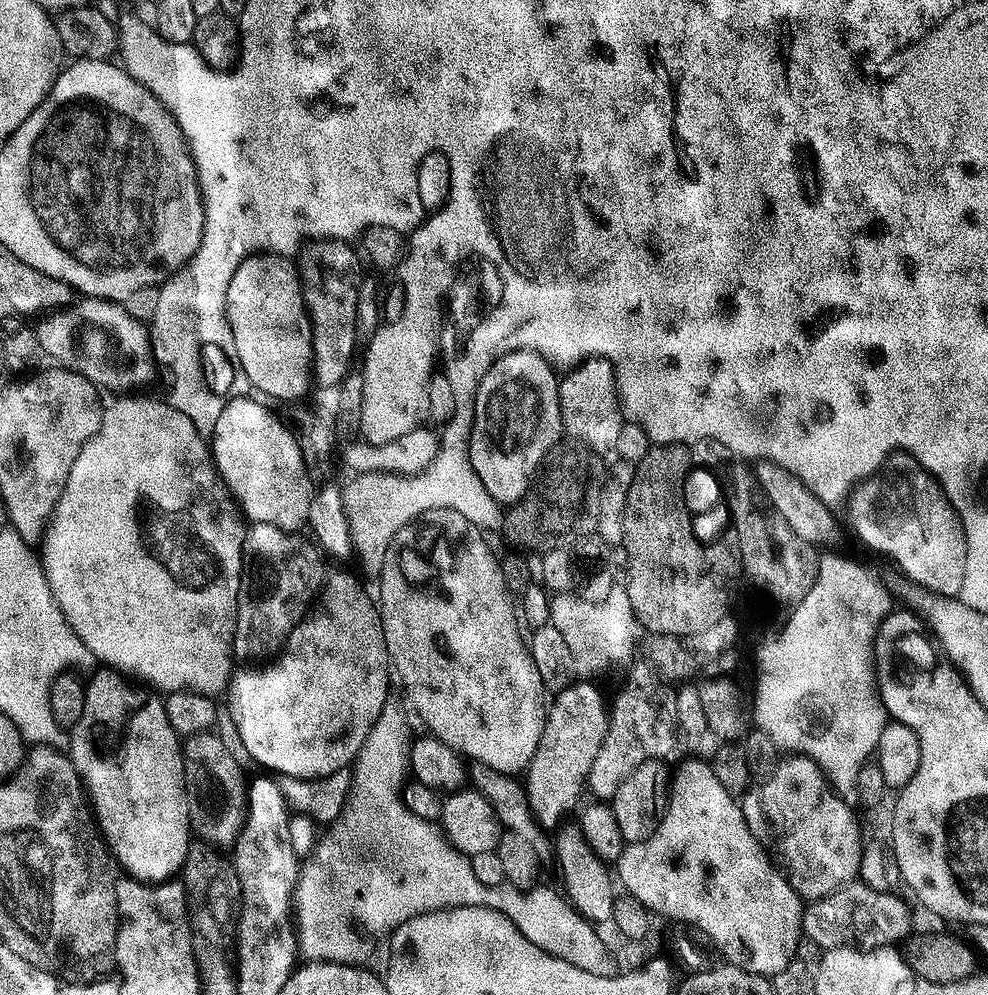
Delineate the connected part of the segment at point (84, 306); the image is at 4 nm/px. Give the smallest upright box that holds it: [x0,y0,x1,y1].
[35,296,158,390]

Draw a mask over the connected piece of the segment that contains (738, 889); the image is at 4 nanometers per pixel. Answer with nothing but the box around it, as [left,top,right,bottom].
[614,759,805,978]

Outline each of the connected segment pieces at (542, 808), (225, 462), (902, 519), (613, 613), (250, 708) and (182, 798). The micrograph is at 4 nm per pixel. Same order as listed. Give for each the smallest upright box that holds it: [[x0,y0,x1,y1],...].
[[523,682,610,829],[210,396,314,533],[846,466,966,596],[550,588,638,678],[226,580,390,780],[70,667,190,882]]

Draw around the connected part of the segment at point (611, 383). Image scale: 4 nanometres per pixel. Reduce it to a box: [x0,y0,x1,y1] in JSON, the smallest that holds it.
[560,356,626,449]

